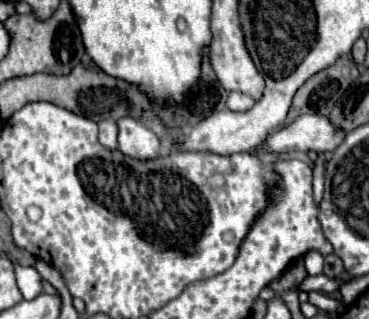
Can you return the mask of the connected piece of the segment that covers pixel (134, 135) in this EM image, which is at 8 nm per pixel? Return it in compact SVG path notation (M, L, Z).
M119 118L119 150L137 160L159 156L159 138L135 118Z

